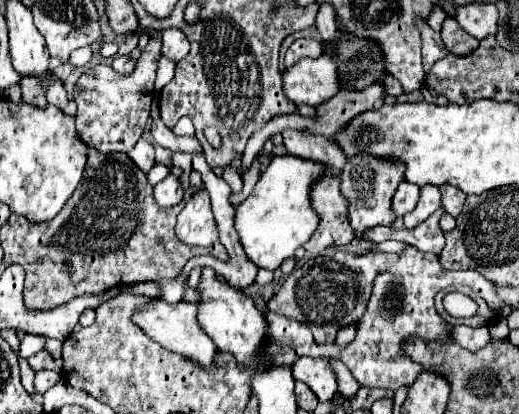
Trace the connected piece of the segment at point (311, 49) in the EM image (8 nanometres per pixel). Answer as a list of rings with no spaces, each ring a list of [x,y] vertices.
[[[311,38],[295,40],[285,54],[285,68],[293,66],[301,58],[317,58],[317,56],[321,56],[321,52],[323,52],[323,48],[317,40],[311,40]]]

